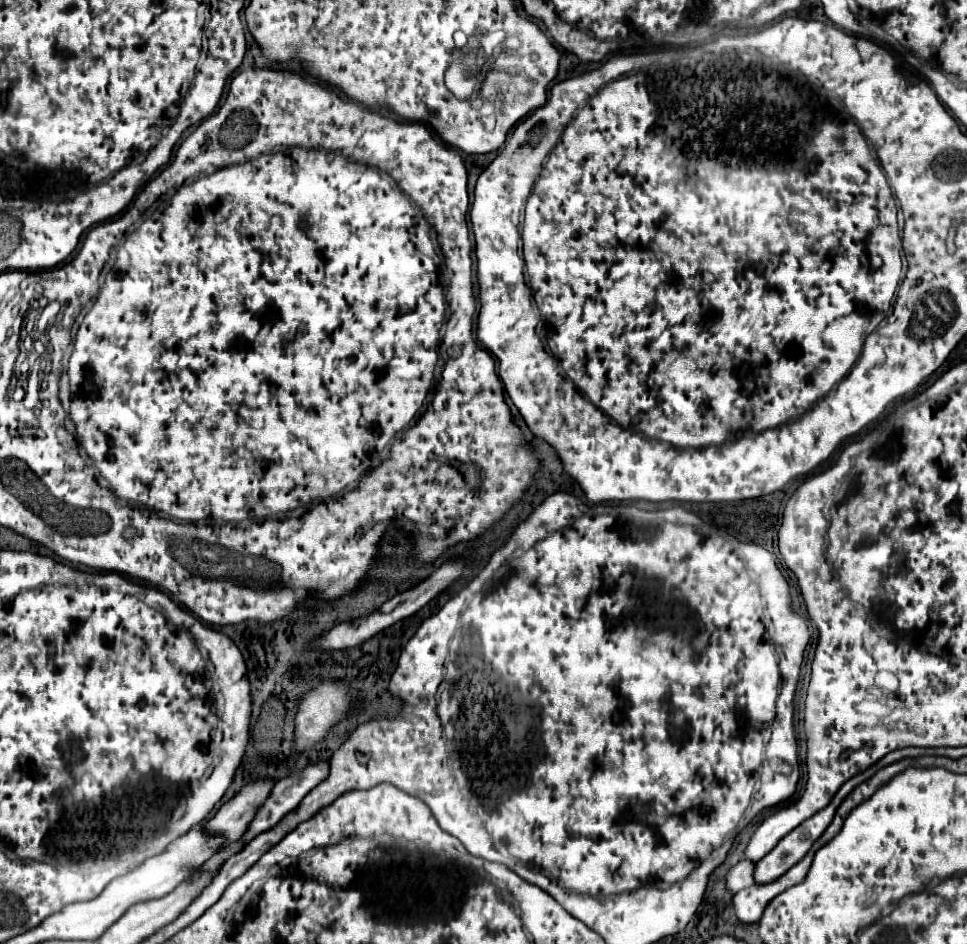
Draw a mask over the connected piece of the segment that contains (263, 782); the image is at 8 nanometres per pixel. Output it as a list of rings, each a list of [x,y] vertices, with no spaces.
[[[258,779],[248,783],[236,793],[228,803],[220,807],[220,811],[206,823],[208,833],[220,833],[226,841],[236,841],[250,827],[256,811],[270,797],[274,787],[272,779]]]

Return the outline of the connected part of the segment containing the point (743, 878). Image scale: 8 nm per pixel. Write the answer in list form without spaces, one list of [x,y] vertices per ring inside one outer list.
[[[742,859],[738,865],[734,865],[726,875],[726,885],[732,893],[754,885],[754,867],[756,863],[750,859]]]

